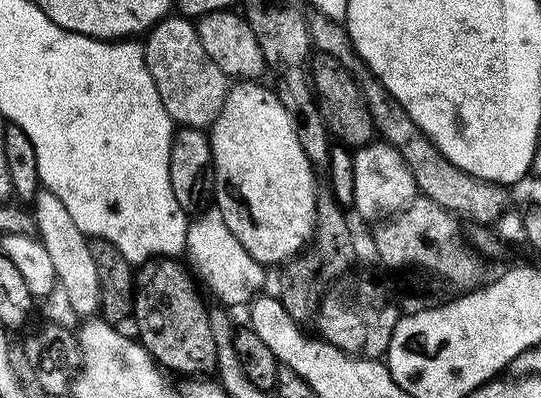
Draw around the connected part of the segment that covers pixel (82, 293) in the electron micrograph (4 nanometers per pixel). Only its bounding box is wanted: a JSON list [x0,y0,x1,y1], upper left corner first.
[32,188,101,318]

